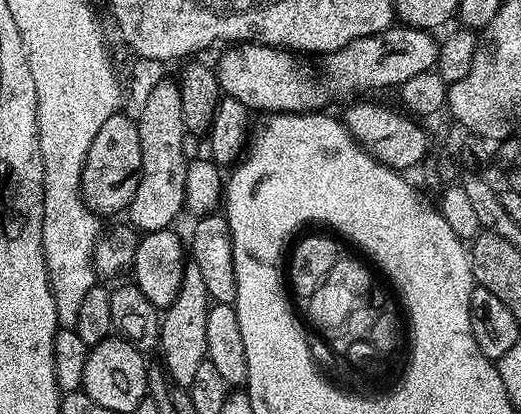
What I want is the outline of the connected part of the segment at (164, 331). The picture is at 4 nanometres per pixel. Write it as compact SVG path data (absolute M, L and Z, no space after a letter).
M186 261L179 296L175 296L173 303L164 307L160 315L159 355L161 354L162 358L160 361L163 363L166 375L176 387L188 388L191 380L195 380L199 364L207 361L207 312L210 305L211 299L199 268L195 268L193 261Z

